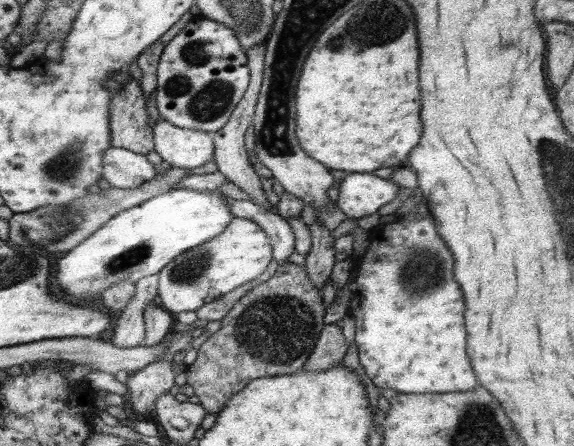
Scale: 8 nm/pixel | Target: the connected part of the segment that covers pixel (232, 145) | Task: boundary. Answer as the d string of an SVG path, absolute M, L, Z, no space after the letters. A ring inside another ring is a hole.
M263 45L253 47L253 49L249 49L245 55L247 55L247 67L249 67L249 87L247 87L247 91L243 93L243 97L241 97L241 101L237 103L237 107L233 109L229 121L227 121L217 133L211 135L211 137L213 137L213 147L215 147L215 151L213 151L213 161L215 161L215 165L217 165L217 173L225 175L225 179L227 179L229 183L237 185L243 193L247 193L249 201L253 201L255 205L261 205L265 211L271 213L271 211L275 211L275 209L273 209L275 205L271 205L271 203L267 201L267 195L265 195L265 191L263 191L263 187L261 187L261 183L259 183L259 175L255 175L255 171L251 169L253 159L247 155L247 151L245 151L245 141L243 141L243 137L245 137L243 133L245 133L245 129L249 127L249 123L253 121L255 107L257 107L257 97L259 97L261 83L263 83L265 47L263 47Z

